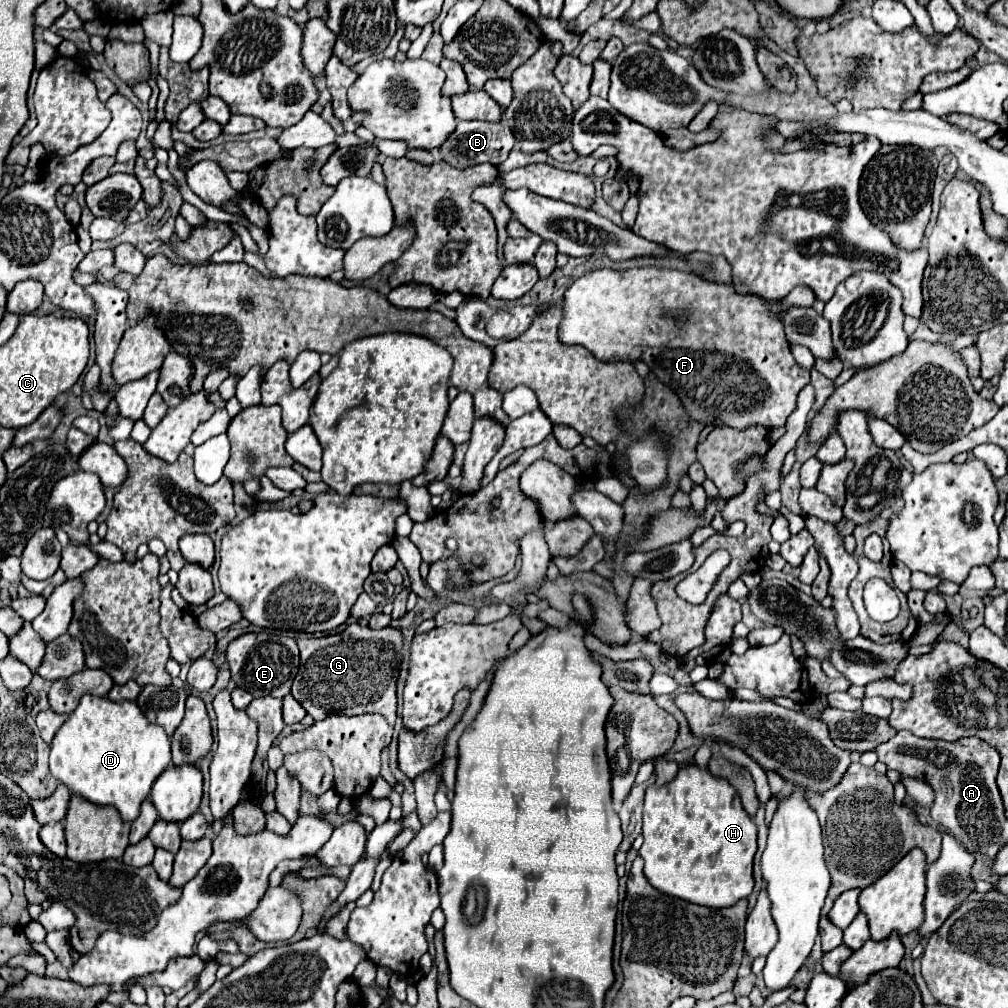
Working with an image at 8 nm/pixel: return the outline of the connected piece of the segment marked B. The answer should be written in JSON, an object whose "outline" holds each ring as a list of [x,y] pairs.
{"outline":[[[458,121],[456,131],[452,131],[446,139],[446,143],[442,143],[440,153],[442,153],[442,161],[446,161],[452,167],[458,169],[466,169],[472,165],[480,165],[480,163],[492,163],[492,165],[500,165],[502,161],[508,159],[508,153],[514,147],[514,135],[510,131],[508,125],[504,123],[488,123],[488,121]]]}

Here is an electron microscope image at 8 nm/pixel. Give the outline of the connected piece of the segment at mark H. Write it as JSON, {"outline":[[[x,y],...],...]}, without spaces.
{"outline":[[[658,757],[654,765],[656,773],[662,773],[666,781],[672,781],[664,785],[654,783],[644,795],[644,843],[638,853],[644,859],[644,875],[648,881],[662,893],[710,909],[732,907],[740,899],[748,897],[754,889],[752,859],[756,853],[756,825],[742,809],[734,787],[726,779],[718,779],[716,775],[710,775],[708,769],[696,765],[680,765],[678,769],[678,763],[666,757]]]}

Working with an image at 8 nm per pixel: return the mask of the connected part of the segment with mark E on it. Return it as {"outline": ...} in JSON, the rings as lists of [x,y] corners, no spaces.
{"outline":[[[260,631],[260,633],[244,633],[230,641],[226,649],[226,659],[230,665],[232,681],[236,687],[242,687],[244,691],[250,691],[252,697],[286,697],[290,693],[294,675],[298,673],[300,665],[300,651],[296,645],[296,639],[286,633],[272,633],[272,631]]]}

